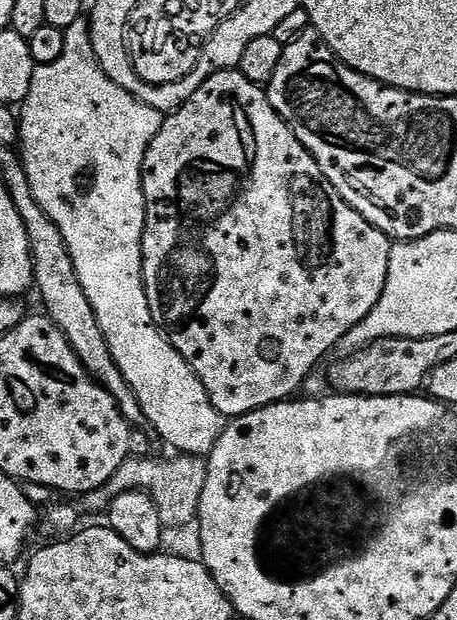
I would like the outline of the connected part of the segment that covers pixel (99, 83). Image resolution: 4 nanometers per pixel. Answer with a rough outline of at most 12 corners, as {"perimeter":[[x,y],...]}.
{"perimeter":[[88,19],[34,67],[19,155],[148,427],[226,421],[151,314],[143,158],[163,113]]}

